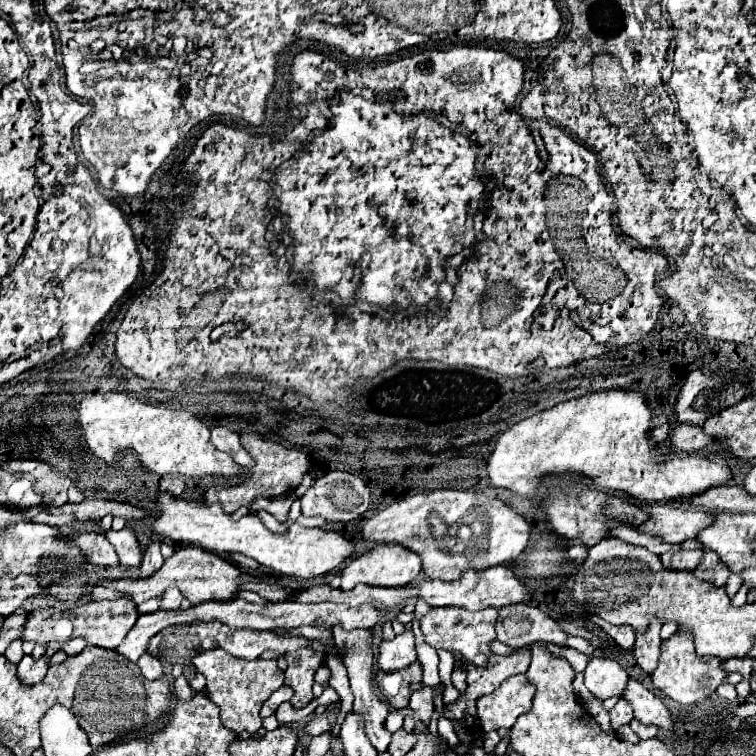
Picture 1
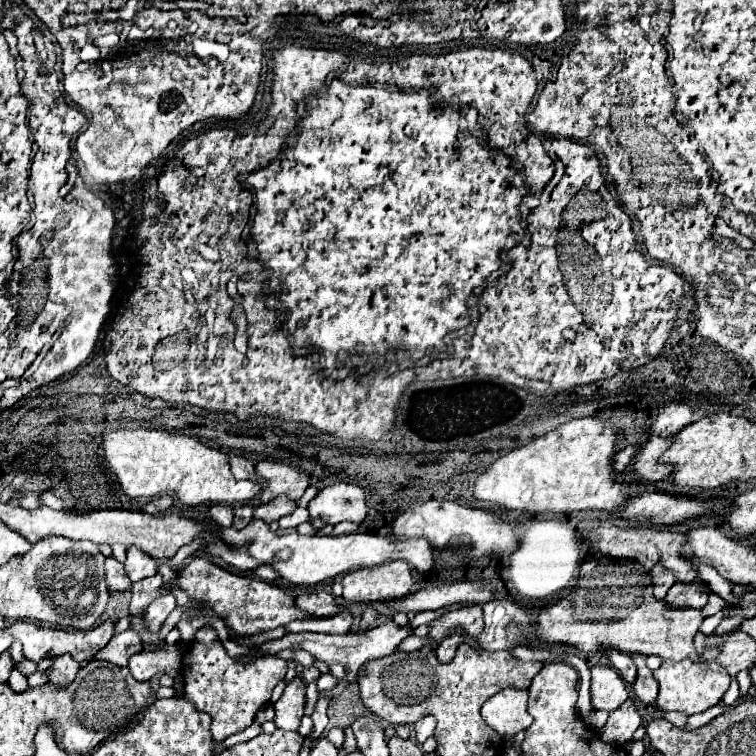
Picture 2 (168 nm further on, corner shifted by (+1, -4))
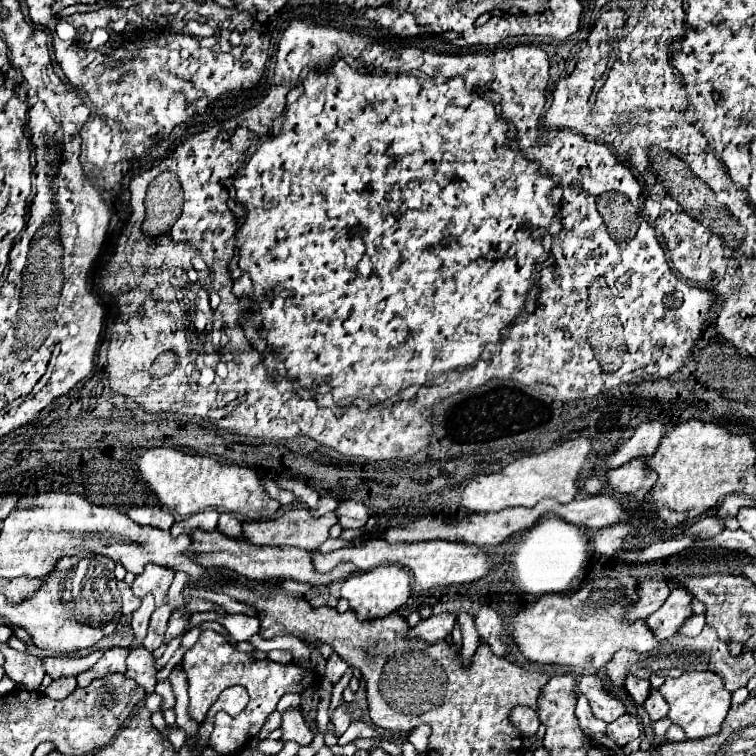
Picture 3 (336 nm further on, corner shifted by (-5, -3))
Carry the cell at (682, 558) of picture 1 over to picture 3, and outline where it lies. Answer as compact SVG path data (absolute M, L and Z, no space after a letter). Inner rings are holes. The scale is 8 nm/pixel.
M644 579L638 587L640 587L640 601L634 607L630 607L626 615L628 621L634 621L636 617L650 617L656 609L664 605L670 593L666 581L658 581L658 579Z

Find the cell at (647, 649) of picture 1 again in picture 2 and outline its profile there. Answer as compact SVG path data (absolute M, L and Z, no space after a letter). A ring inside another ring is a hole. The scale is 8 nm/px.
M634 656L634 664L638 666L638 678L636 682L632 684L632 690L634 690L634 696L640 704L644 706L650 706L656 702L658 698L658 682L654 680L652 672L648 670L646 666L646 658L644 656Z

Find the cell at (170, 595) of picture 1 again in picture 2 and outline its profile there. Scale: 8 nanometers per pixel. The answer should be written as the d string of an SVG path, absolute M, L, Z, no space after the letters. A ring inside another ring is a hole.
M164 594L160 598L156 598L148 610L146 610L146 618L144 618L144 624L146 628L152 632L152 634L158 634L164 620L168 618L168 614L176 608L176 600L172 594Z

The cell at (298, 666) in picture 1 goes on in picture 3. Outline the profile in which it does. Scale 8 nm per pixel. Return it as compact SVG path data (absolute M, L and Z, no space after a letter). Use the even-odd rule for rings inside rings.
M286 709L282 713L282 741L298 741L300 745L308 745L312 741L312 731L308 729L300 709Z

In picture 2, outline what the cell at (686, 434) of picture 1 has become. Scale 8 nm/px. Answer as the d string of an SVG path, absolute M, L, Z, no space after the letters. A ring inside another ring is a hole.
M650 438L634 456L632 462L632 472L636 474L638 482L642 484L652 484L652 482L660 482L666 480L672 472L670 464L658 464L658 458L662 456L662 452L666 452L666 448L672 444L672 438Z

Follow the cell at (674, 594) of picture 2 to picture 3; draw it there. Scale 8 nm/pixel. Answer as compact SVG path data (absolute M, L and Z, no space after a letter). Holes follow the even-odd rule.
M672 589L666 603L646 619L646 625L660 637L660 641L672 637L680 625L692 615L692 595L684 589Z

